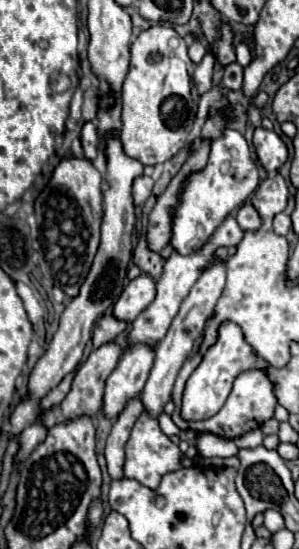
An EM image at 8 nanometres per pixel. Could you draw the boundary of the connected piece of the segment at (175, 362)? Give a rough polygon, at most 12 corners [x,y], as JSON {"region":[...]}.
{"region":[[228,248],[200,274],[156,346],[140,400],[158,418],[224,290]]}

